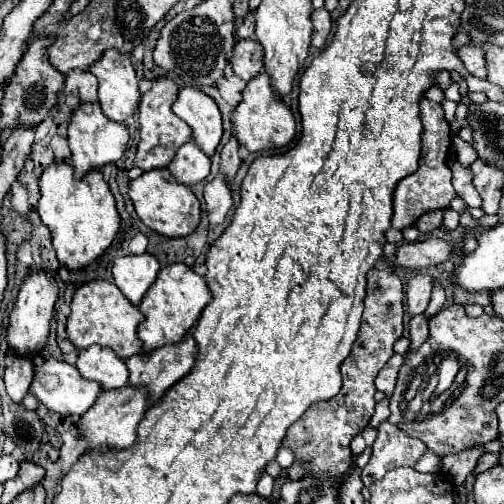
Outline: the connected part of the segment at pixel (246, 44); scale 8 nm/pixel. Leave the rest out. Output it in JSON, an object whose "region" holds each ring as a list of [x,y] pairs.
{"region":[[[240,39],[230,55],[230,65],[234,75],[250,81],[262,71],[262,45],[256,39]]]}

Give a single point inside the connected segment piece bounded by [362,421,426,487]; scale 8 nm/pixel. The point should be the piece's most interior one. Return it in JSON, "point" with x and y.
{"point":[393,448]}

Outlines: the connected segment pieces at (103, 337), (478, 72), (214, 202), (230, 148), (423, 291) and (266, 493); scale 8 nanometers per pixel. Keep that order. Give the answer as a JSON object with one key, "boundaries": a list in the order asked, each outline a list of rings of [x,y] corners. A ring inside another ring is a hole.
{"boundaries":[[[[90,281],[82,285],[74,299],[72,299],[72,315],[68,317],[66,333],[68,339],[76,349],[88,349],[90,345],[102,345],[110,347],[120,359],[126,359],[130,355],[136,355],[142,351],[142,341],[138,339],[136,327],[142,323],[144,315],[138,311],[136,305],[132,305],[122,291],[108,281]]],[[[464,45],[458,51],[466,71],[474,77],[486,79],[486,61],[484,61],[484,49],[482,47],[474,47],[474,45]]],[[[216,175],[206,187],[204,187],[204,199],[206,199],[206,215],[210,225],[220,225],[232,207],[232,189],[224,175]]],[[[230,139],[228,145],[224,145],[222,153],[220,153],[222,161],[220,161],[220,171],[228,177],[234,179],[238,167],[240,167],[240,155],[238,155],[238,143],[234,139]]],[[[418,273],[406,283],[406,305],[410,315],[424,313],[434,289],[434,279],[428,273]]],[[[262,475],[262,479],[258,481],[258,487],[256,487],[256,493],[258,495],[262,495],[262,497],[270,497],[270,493],[272,493],[272,489],[274,489],[274,479],[270,477],[270,475]]]]}

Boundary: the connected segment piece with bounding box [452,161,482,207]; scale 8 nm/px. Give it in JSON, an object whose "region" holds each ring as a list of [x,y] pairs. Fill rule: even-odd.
{"region":[[[454,161],[452,163],[452,183],[454,183],[458,197],[462,197],[468,207],[480,207],[482,205],[482,199],[472,185],[470,167],[462,167],[462,165],[458,165],[458,161]]]}

